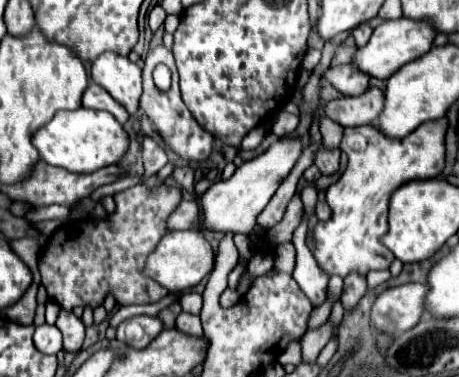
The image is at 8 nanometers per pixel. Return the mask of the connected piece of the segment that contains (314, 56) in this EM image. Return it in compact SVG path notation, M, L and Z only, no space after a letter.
M308 49L306 57L304 57L304 61L302 61L302 69L306 69L308 73L312 73L314 67L318 65L318 61L320 61L320 51L316 51L316 49Z

